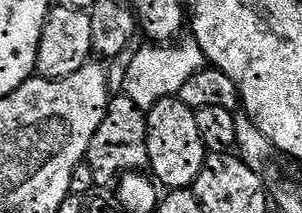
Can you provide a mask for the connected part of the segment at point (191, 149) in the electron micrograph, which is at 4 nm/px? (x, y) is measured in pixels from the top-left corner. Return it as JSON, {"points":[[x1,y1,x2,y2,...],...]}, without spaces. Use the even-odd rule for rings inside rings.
{"points":[[165,102,153,109,147,117,148,122,148,163,150,172,153,177,165,189,168,190,188,190,193,186,192,183,199,181,206,171,206,161,209,159,210,153,204,146,202,140,202,130,198,130,198,122,196,121,196,112,193,111,187,103,172,104,176,102]]}

